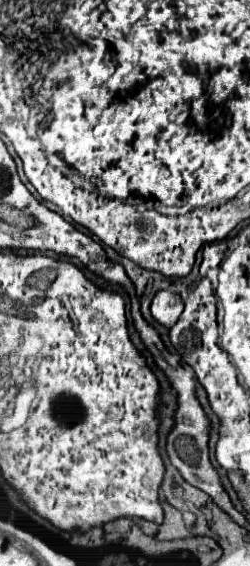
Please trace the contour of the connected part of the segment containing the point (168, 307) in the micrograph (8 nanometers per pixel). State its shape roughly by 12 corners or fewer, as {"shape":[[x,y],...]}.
{"shape":[[164,289],[154,295],[152,317],[164,327],[178,321],[184,301]]}

